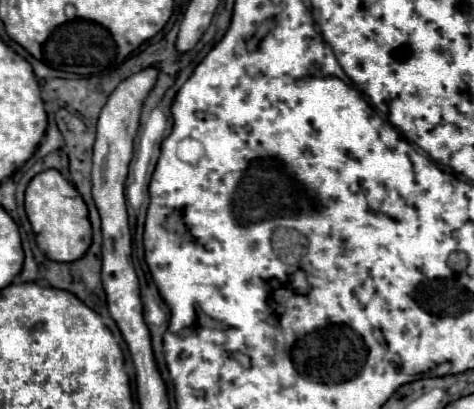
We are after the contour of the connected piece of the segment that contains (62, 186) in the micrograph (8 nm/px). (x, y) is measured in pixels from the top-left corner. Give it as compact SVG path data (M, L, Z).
M56 169L38 173L26 189L26 213L36 233L38 247L52 261L70 263L80 259L92 241L92 227L88 221L88 209L74 185L60 175Z

